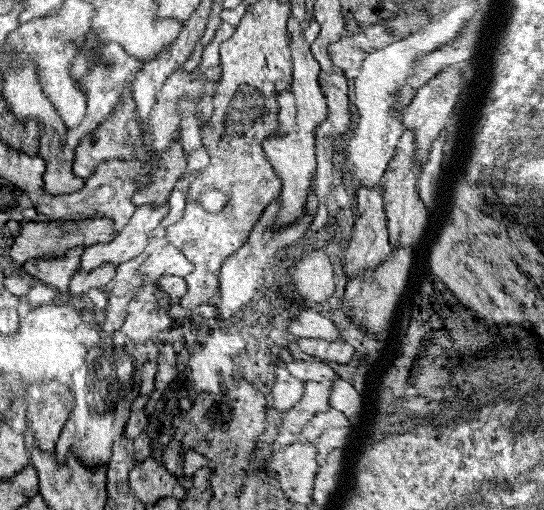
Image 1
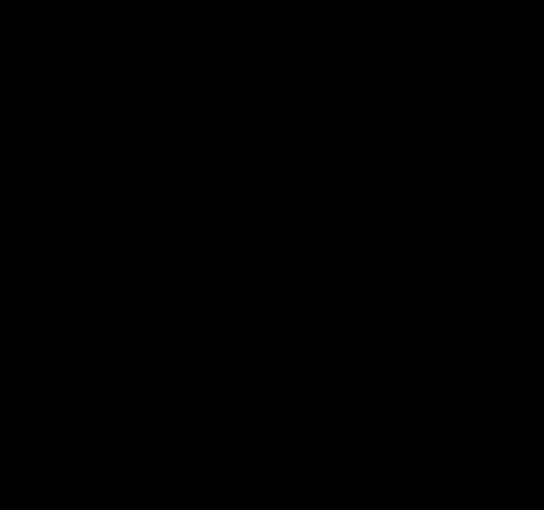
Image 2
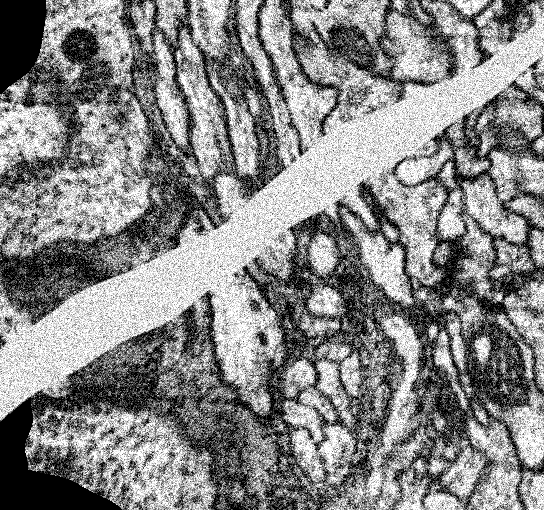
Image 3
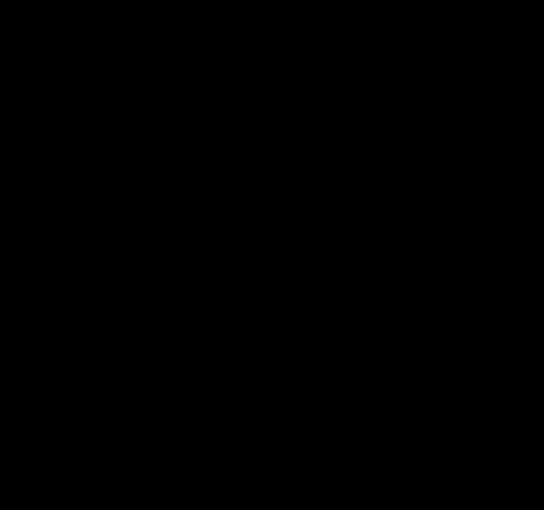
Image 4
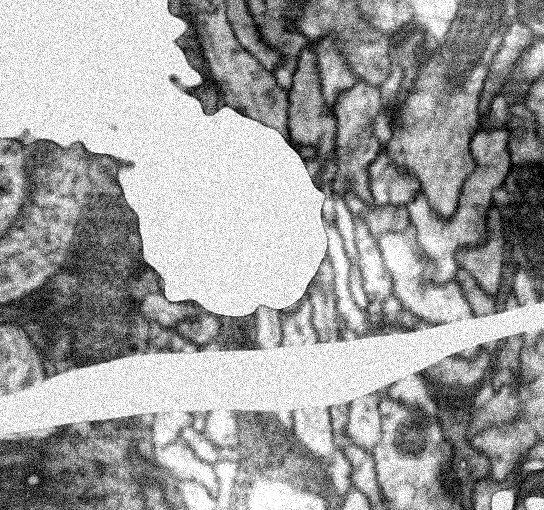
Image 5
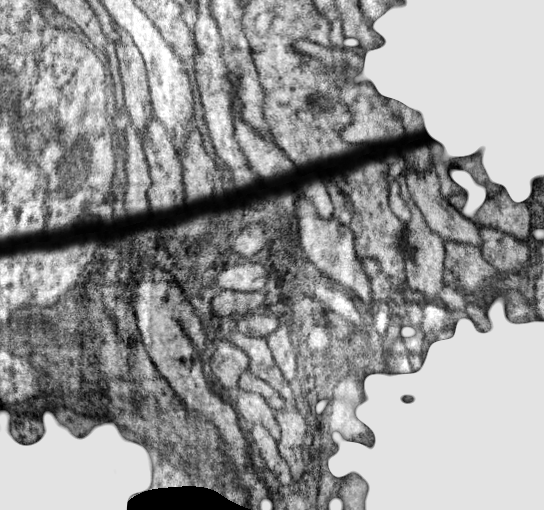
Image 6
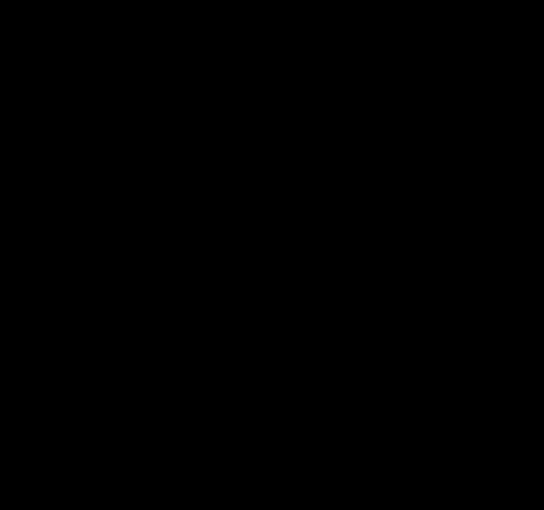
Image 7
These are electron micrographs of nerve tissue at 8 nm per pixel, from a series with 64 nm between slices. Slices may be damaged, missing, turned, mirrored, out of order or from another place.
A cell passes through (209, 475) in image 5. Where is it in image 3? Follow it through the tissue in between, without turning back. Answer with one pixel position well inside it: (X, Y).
(301, 416)

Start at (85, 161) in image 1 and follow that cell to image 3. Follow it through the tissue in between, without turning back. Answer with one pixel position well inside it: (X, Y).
(509, 106)

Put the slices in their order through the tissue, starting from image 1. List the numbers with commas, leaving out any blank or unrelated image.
1, 3, 6, 5

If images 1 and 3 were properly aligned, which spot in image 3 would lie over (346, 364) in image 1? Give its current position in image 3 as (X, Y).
(310, 336)

